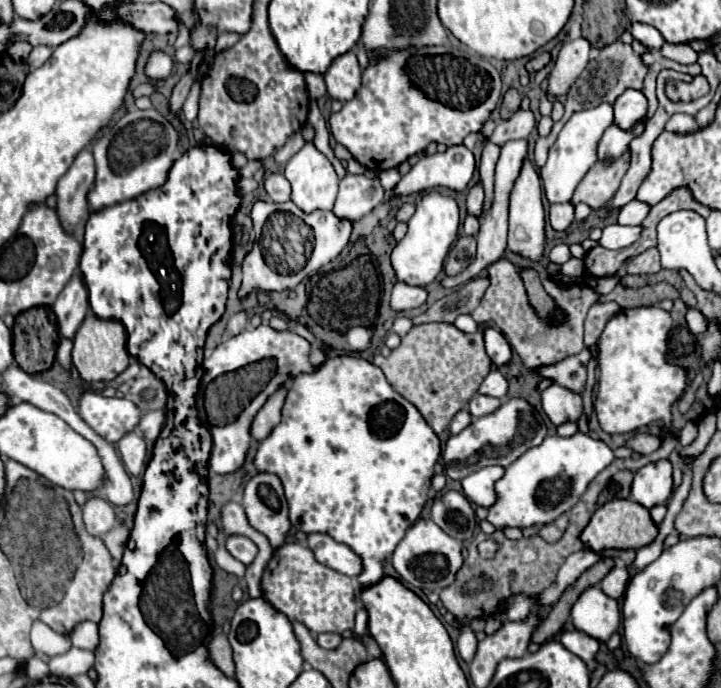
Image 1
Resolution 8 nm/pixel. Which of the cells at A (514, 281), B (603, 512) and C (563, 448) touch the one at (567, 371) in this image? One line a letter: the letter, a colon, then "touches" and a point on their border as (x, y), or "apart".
A: touches (560, 361)
B: apart
C: apart

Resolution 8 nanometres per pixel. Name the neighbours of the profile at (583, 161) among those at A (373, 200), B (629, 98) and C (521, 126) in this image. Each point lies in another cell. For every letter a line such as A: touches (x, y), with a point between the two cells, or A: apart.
A: apart
B: touches (613, 112)
C: apart

